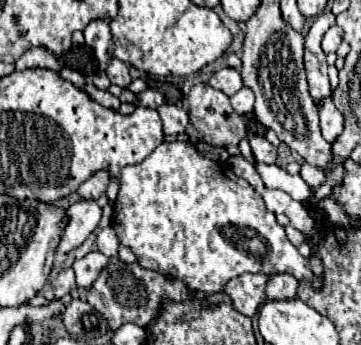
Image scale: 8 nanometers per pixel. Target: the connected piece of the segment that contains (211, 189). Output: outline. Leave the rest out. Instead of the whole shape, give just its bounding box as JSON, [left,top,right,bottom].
[113,141,321,293]

